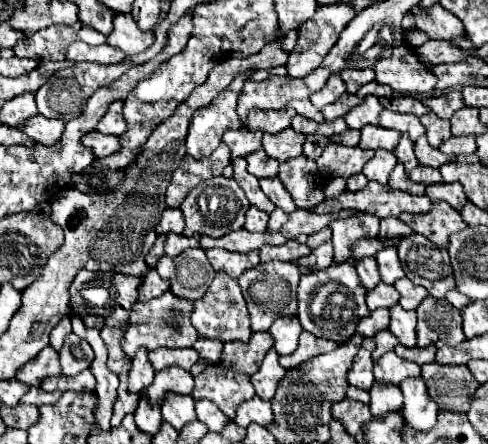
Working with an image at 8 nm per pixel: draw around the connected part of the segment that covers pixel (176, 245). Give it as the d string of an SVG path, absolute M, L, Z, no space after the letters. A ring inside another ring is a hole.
M168 234L164 248L166 248L166 254L170 254L174 258L180 252L184 252L186 248L196 248L196 246L198 246L196 238L186 238L186 236L180 236L180 234Z

